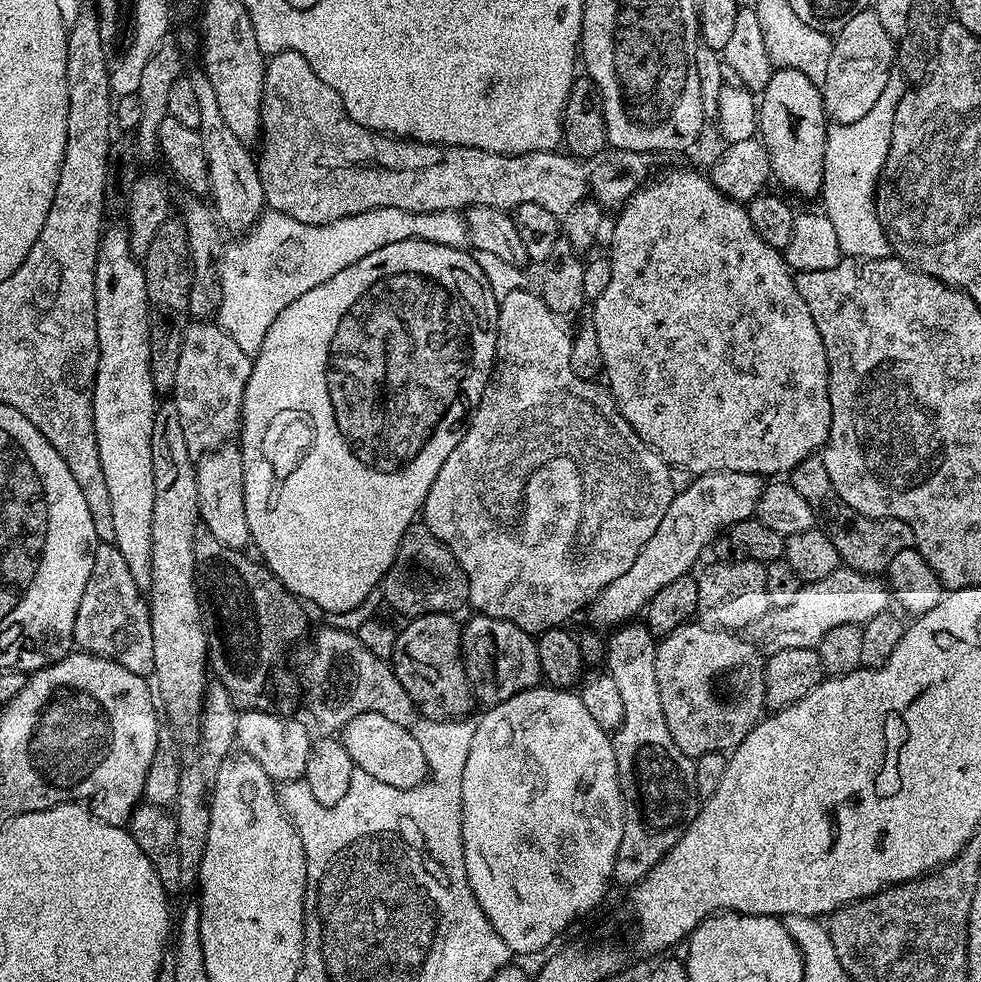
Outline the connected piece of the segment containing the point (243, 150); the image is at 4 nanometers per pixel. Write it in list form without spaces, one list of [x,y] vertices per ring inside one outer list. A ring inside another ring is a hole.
[[[195,94],[198,107],[202,109],[202,122],[198,129],[204,143],[204,156],[208,159],[208,179],[213,188],[212,196],[216,199],[215,211],[220,211],[220,220],[236,234],[243,233],[260,218],[265,209],[264,184],[260,181],[257,161],[252,160],[249,149],[230,131],[224,120],[225,112],[220,108],[218,94]],[[215,185],[217,186],[216,189]],[[226,197],[232,198],[232,204],[226,204]]]

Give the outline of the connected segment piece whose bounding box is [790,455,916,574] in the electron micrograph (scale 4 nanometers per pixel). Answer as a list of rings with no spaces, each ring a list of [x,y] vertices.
[[[819,455],[808,456],[797,468],[793,468],[790,482],[794,490],[798,490],[802,498],[806,498],[806,506],[810,506],[819,527],[827,533],[839,559],[854,571],[869,574],[883,573],[888,563],[900,550],[915,545],[916,539],[910,526],[906,526],[901,520],[874,520],[860,516],[853,508],[846,506],[846,502],[842,502],[840,495],[834,490],[826,474],[823,459]]]

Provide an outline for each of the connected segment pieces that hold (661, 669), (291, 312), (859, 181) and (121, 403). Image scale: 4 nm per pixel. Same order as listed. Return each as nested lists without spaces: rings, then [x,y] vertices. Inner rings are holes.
[[[689,622],[683,624],[680,628],[675,628],[663,637],[656,646],[656,677],[658,678],[658,694],[662,698],[662,714],[666,718],[666,726],[670,730],[670,738],[680,749],[686,750],[688,756],[697,758],[702,754],[711,752],[727,753],[736,748],[750,734],[750,730],[756,724],[759,724],[766,712],[766,701],[764,699],[764,665],[765,657],[760,657],[760,652],[748,640],[743,640],[743,635],[737,634],[732,630],[717,630],[714,628],[705,628],[699,622]]]
[[[403,240],[402,242],[382,246],[382,250],[374,250],[374,254],[366,254],[366,258],[346,266],[346,270],[338,270],[338,274],[334,274],[334,278],[326,278],[326,282],[314,286],[314,290],[306,290],[306,294],[302,294],[300,298],[294,298],[294,302],[290,302],[286,306],[286,310],[282,310],[282,314],[278,314],[278,318],[274,318],[274,322],[268,328],[266,338],[262,342],[260,351],[256,353],[253,359],[252,373],[246,382],[238,421],[238,429],[240,428],[238,439],[242,462],[244,463],[244,501],[246,502],[248,534],[254,548],[256,544],[257,550],[260,551],[261,557],[259,556],[259,559],[286,585],[288,591],[293,592],[296,597],[309,605],[317,604],[325,614],[354,610],[358,605],[365,603],[369,599],[368,595],[375,588],[377,591],[381,587],[384,575],[390,570],[398,546],[402,542],[402,534],[406,534],[408,527],[421,515],[424,499],[430,490],[430,486],[434,486],[434,478],[438,478],[438,470],[442,470],[442,462],[446,462],[446,458],[450,458],[450,450],[454,450],[454,446],[458,446],[458,442],[462,442],[466,421],[476,411],[478,402],[484,393],[484,387],[487,386],[491,377],[492,369],[496,363],[494,313],[498,307],[498,300],[497,297],[490,294],[485,285],[480,260],[471,251],[468,251],[469,253],[464,251],[463,247],[451,248],[445,244],[430,242],[429,240]]]
[[[893,70],[886,82],[886,90],[882,90],[878,102],[870,106],[870,114],[862,114],[858,122],[833,123],[829,127],[824,159],[822,211],[830,218],[838,246],[845,257],[880,260],[889,255],[888,236],[878,222],[876,213],[876,184],[886,162],[890,134],[894,130],[894,114],[905,91],[902,74]]]
[[[120,230],[116,240],[101,239],[100,252],[96,255],[96,333],[98,334],[98,370],[96,382],[92,386],[92,413],[94,414],[94,430],[98,442],[98,454],[102,458],[102,474],[106,474],[106,487],[110,490],[110,510],[114,514],[114,543],[126,564],[130,566],[130,574],[134,574],[134,582],[141,589],[147,590],[152,586],[152,523],[154,522],[154,462],[152,461],[152,435],[154,434],[154,418],[158,411],[158,393],[151,376],[151,343],[148,340],[148,302],[146,292],[146,278],[139,259],[132,255],[128,245],[127,231]]]

